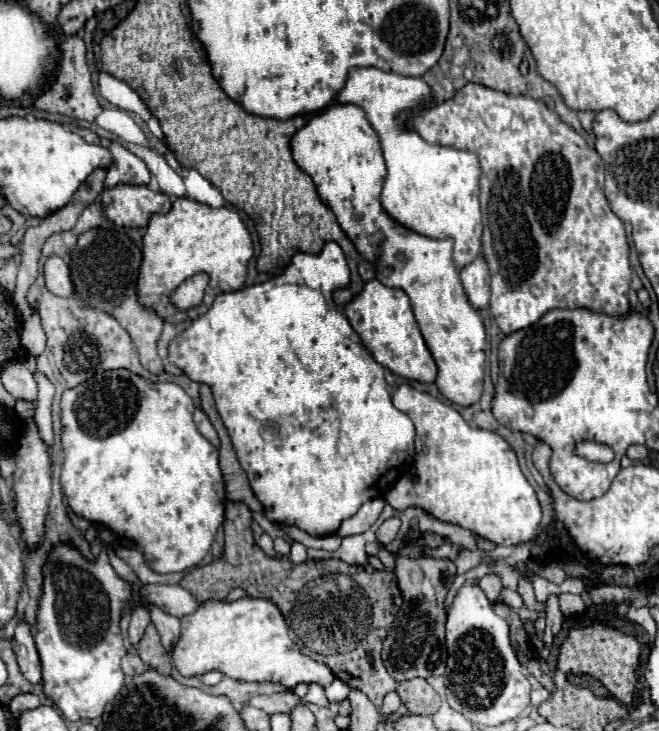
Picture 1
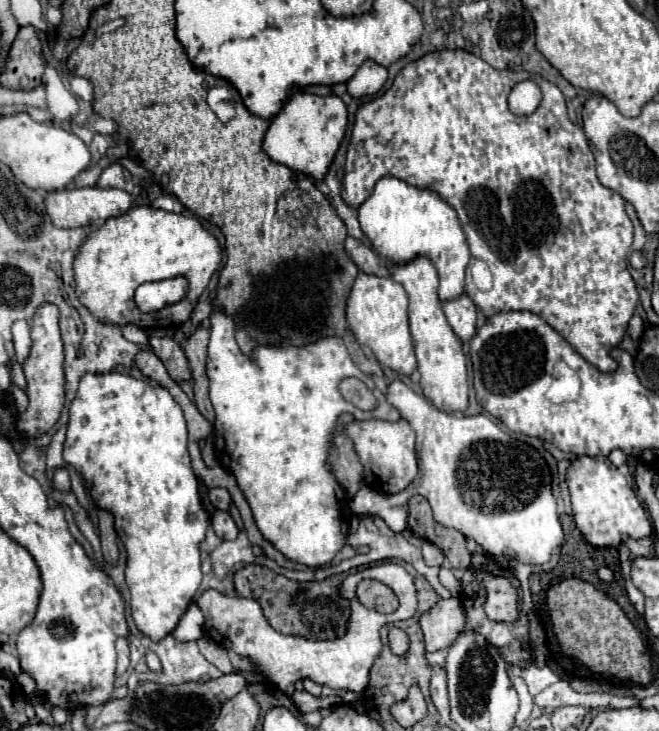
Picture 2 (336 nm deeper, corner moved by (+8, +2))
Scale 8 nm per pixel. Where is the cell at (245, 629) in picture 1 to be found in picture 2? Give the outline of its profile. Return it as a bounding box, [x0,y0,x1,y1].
[197,564,417,696]

